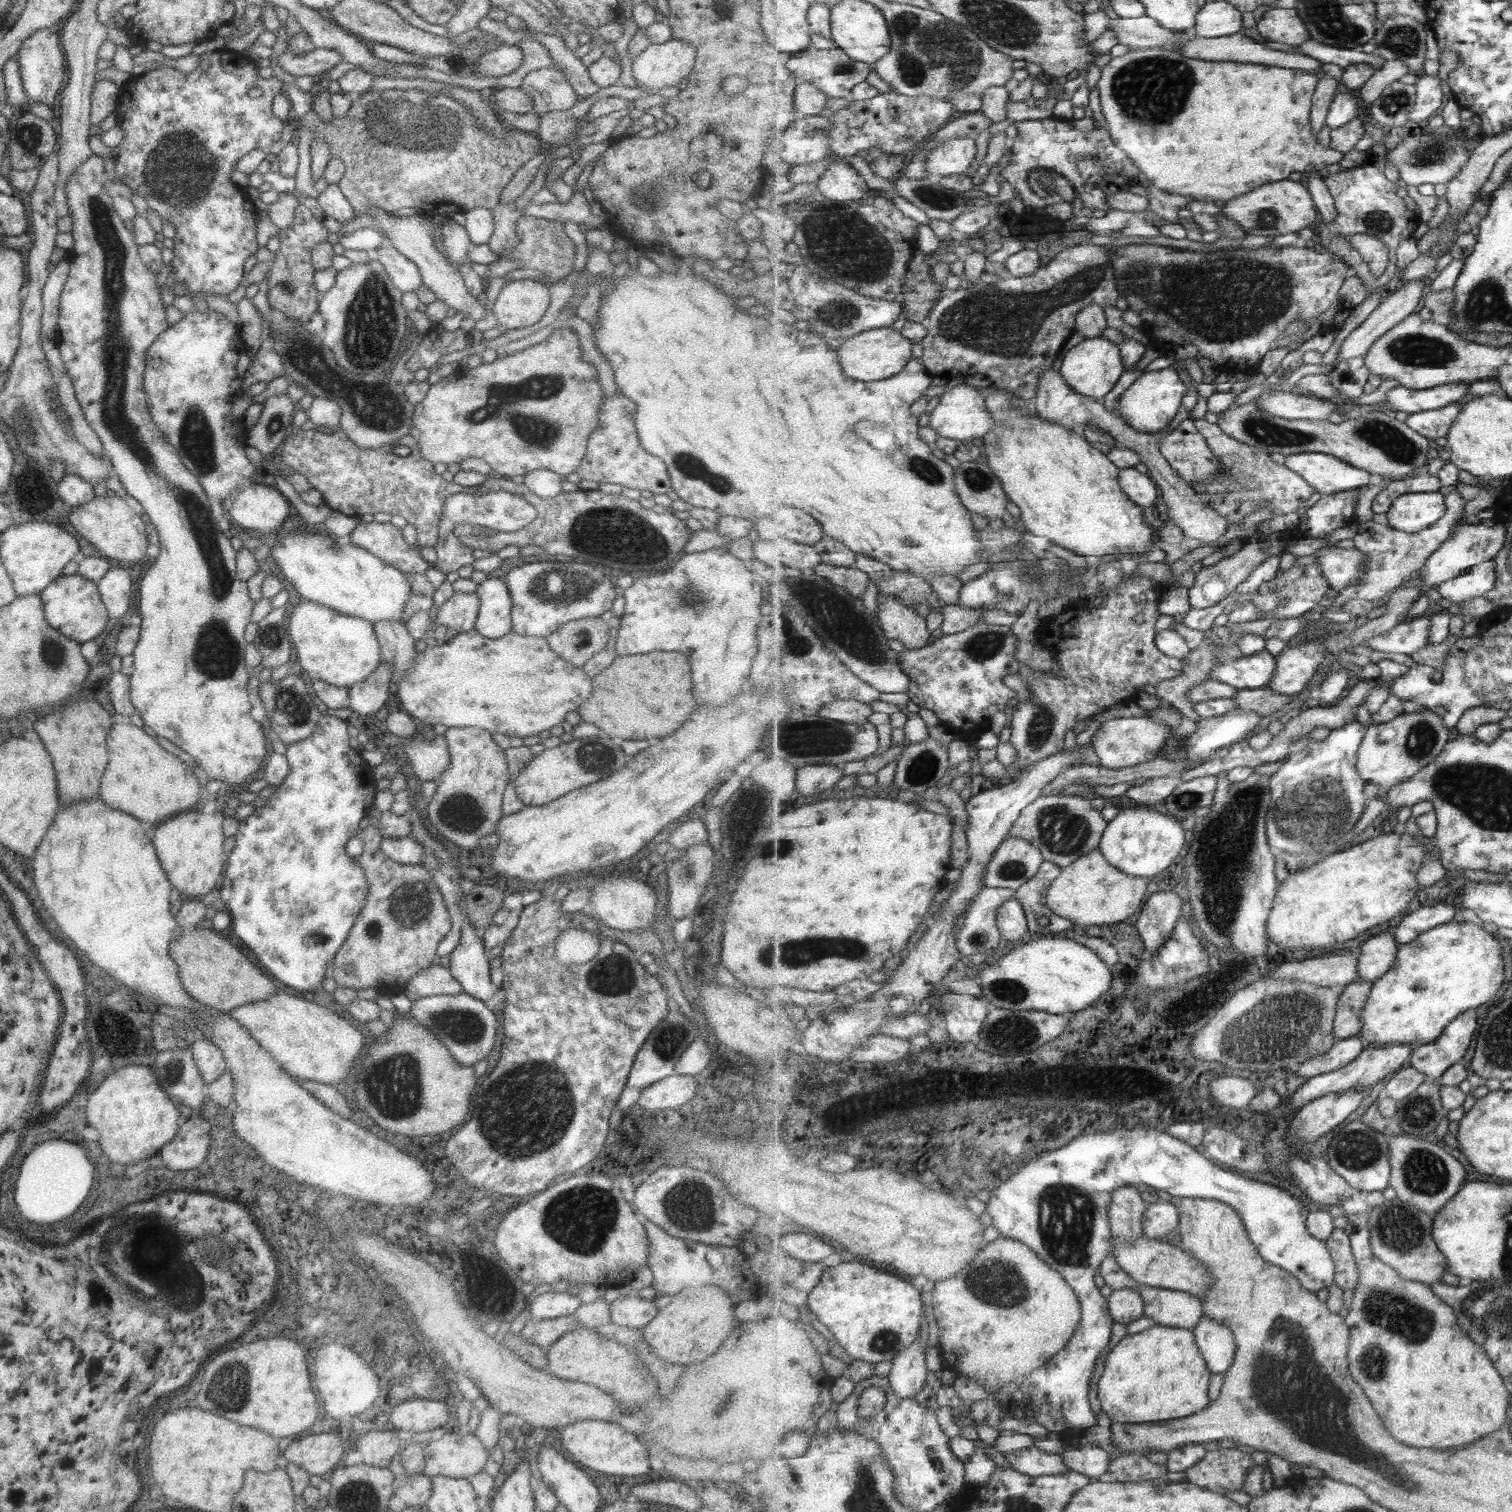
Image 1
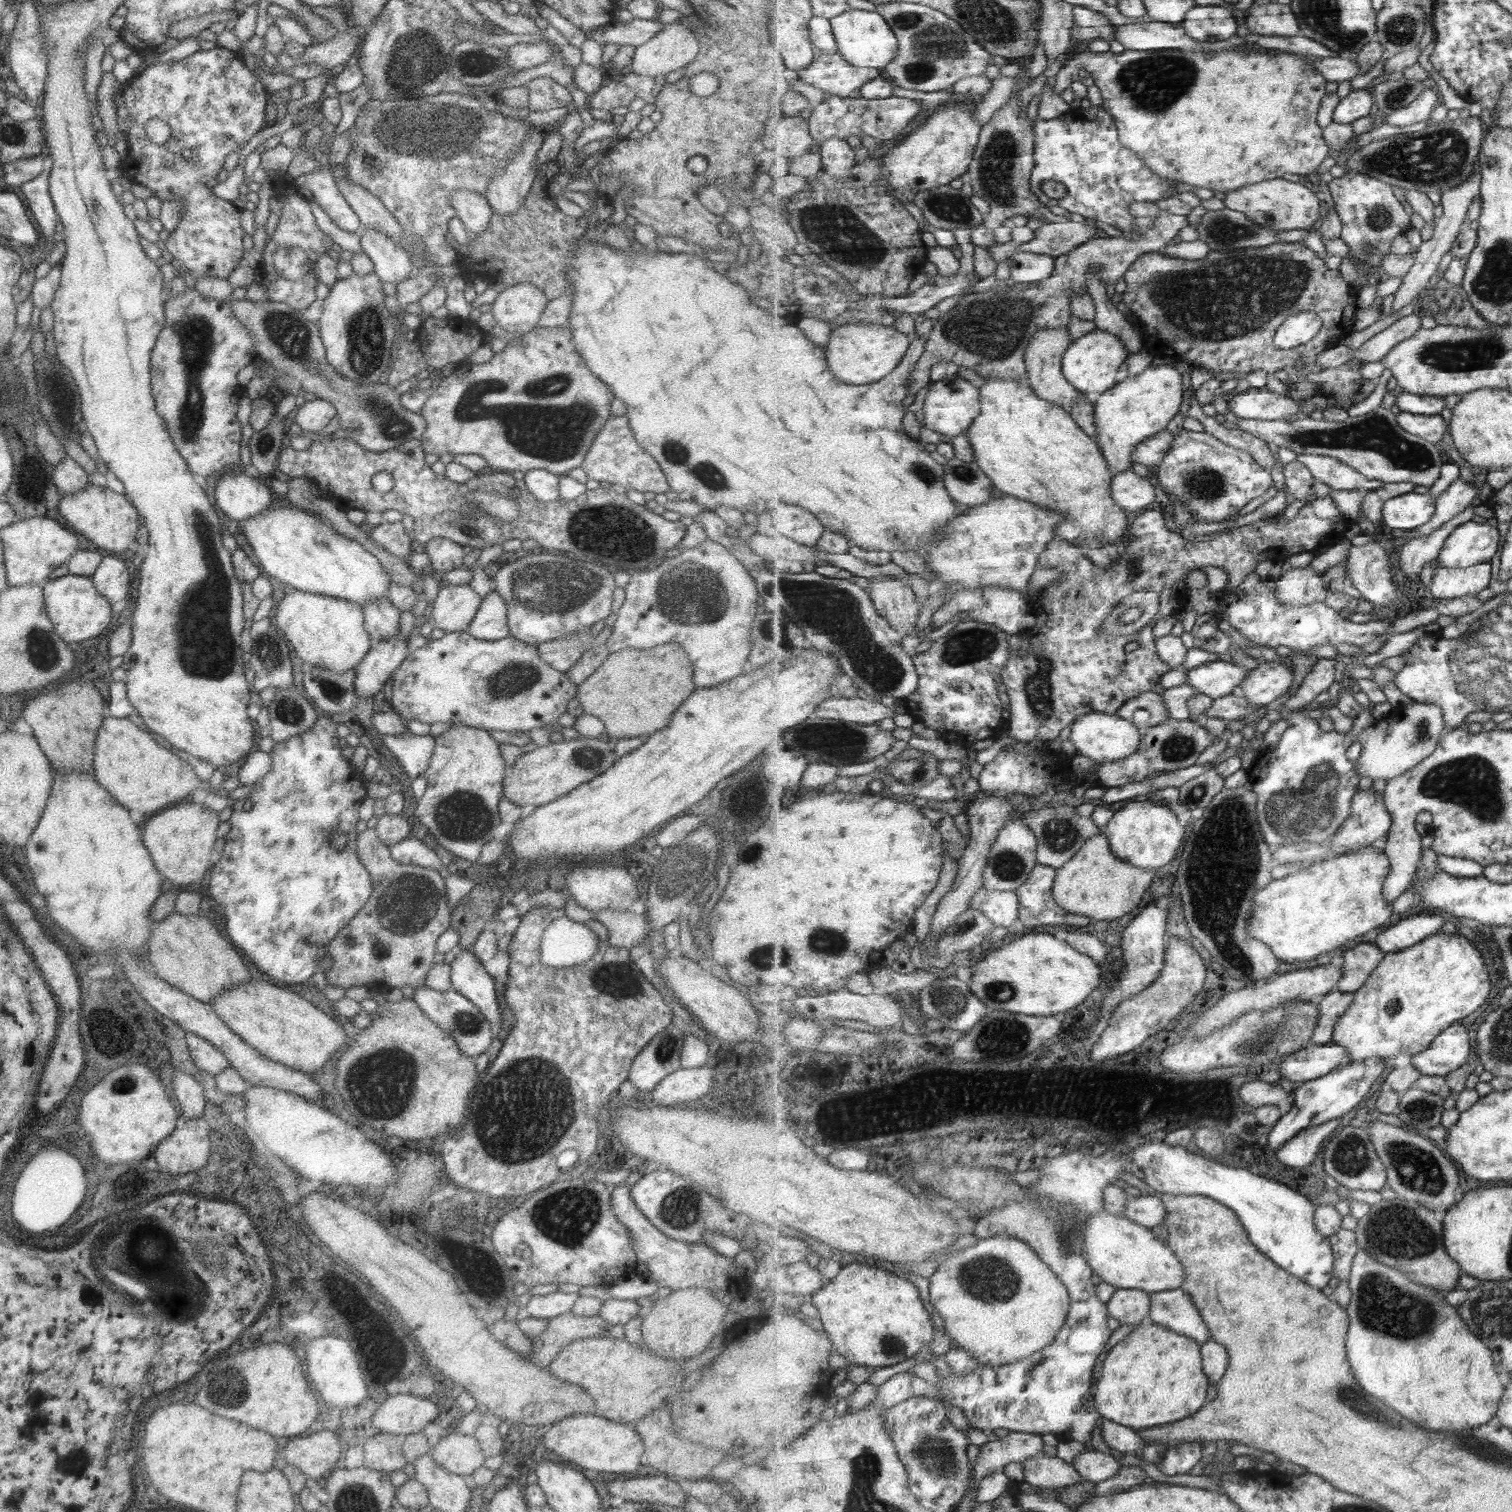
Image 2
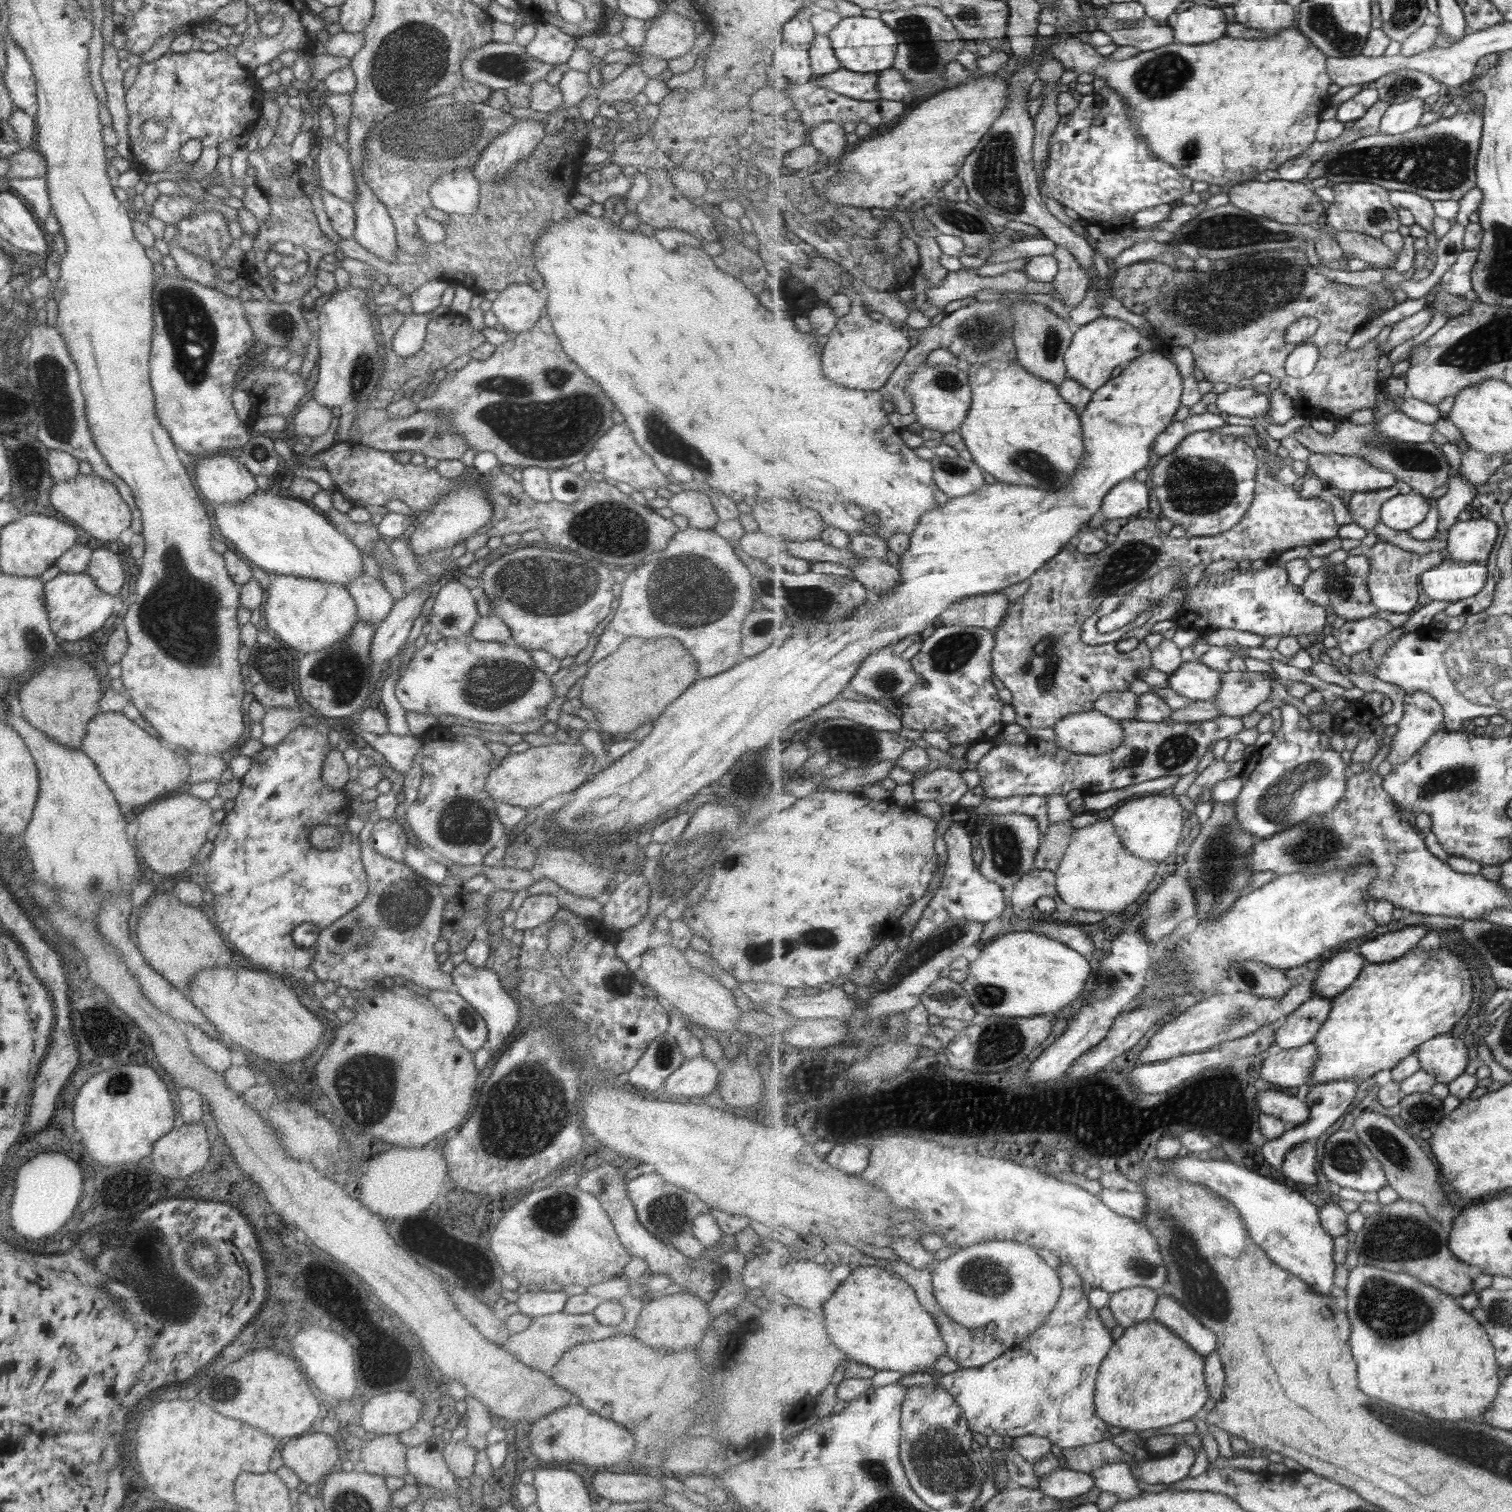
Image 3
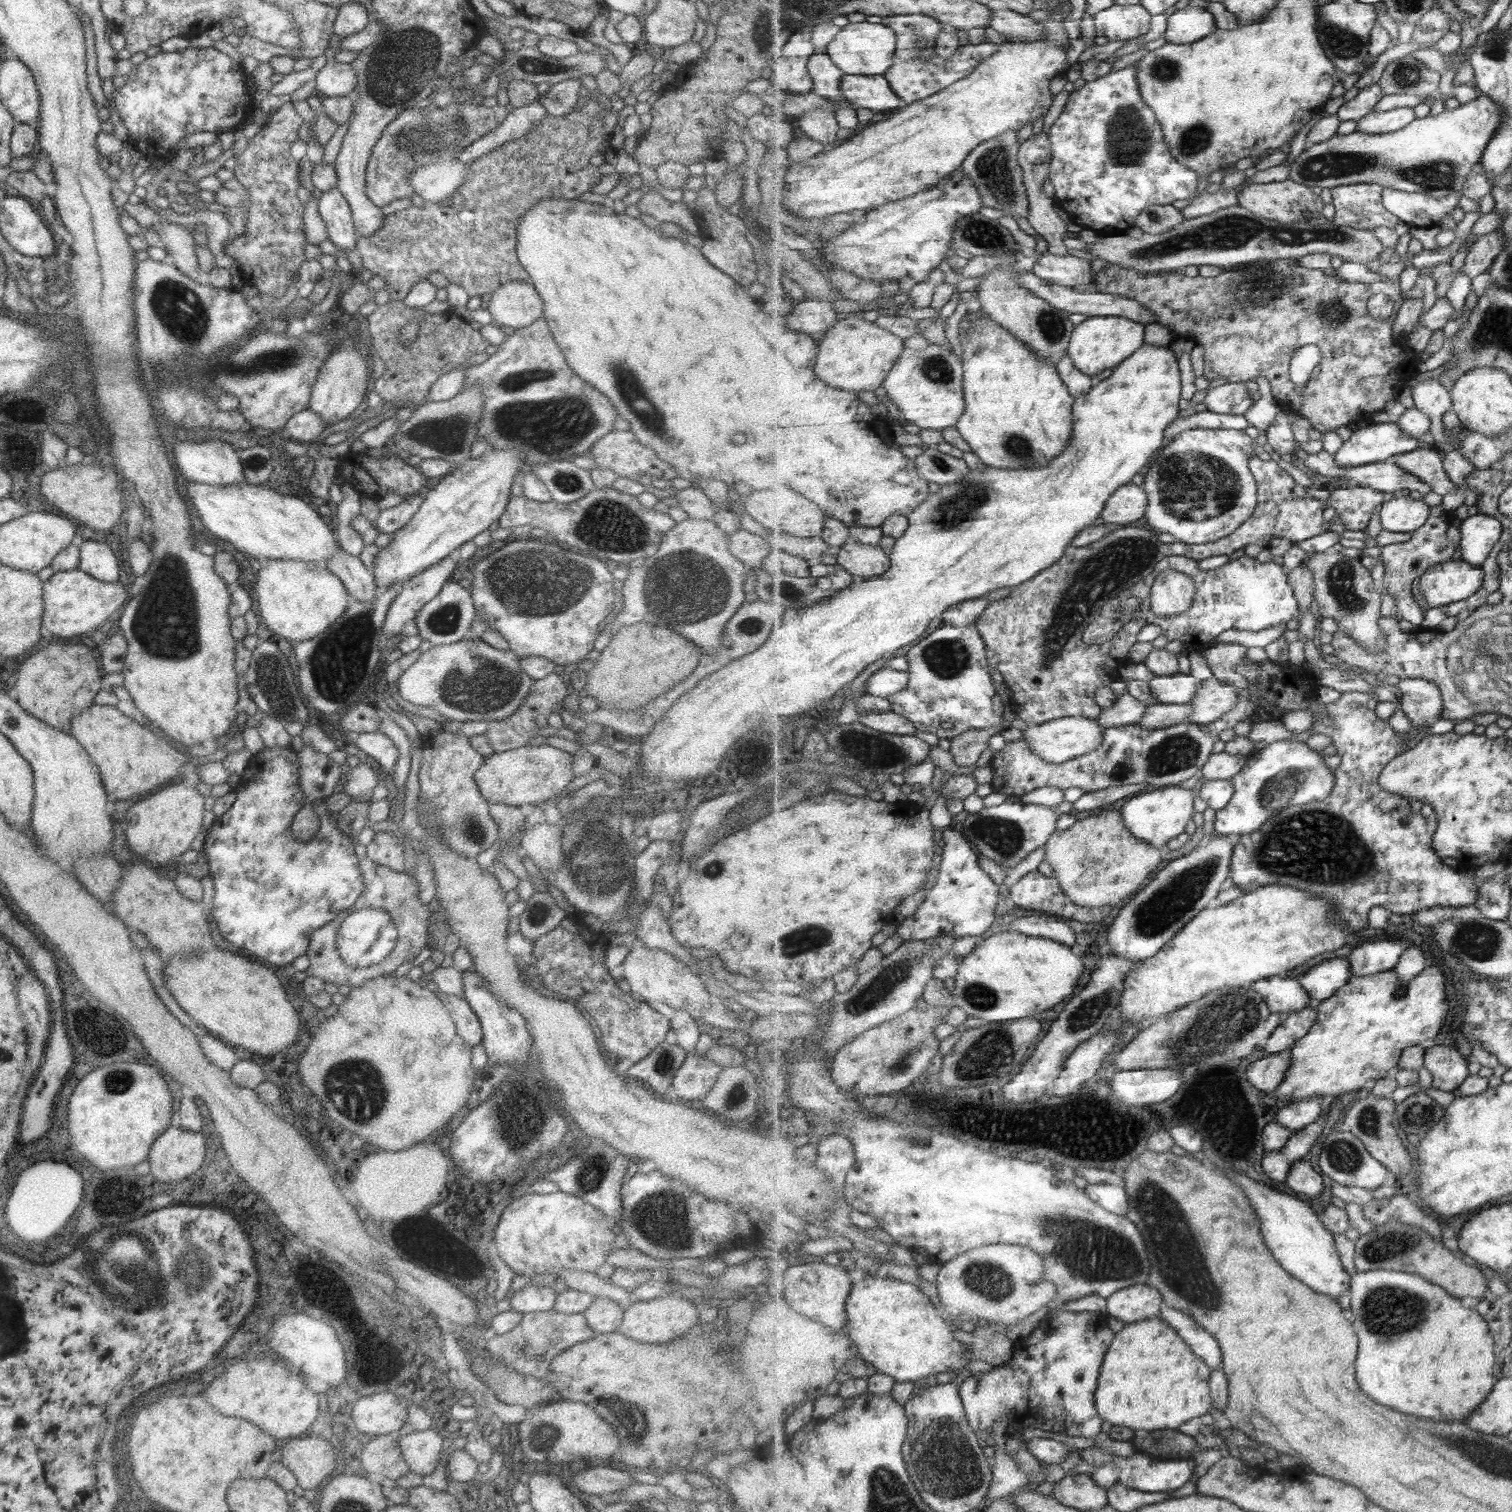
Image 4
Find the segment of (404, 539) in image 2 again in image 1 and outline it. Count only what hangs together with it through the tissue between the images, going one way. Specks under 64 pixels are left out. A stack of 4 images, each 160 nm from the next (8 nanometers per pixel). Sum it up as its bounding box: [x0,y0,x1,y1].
[349,522,430,574]

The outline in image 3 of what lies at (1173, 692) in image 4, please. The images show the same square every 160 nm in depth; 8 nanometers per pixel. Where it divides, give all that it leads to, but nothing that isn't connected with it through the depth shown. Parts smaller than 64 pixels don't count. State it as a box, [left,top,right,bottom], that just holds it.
[1169,660,1223,701]

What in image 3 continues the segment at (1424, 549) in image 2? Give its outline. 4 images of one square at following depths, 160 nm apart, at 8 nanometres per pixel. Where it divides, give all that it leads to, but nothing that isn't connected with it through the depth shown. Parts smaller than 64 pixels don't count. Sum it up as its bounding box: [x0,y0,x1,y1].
[1435,467,1478,541]

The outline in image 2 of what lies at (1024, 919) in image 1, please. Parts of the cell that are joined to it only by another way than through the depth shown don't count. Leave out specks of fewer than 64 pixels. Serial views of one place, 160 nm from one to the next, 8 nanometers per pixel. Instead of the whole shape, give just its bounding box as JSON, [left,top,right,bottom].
[971,889,1020,929]

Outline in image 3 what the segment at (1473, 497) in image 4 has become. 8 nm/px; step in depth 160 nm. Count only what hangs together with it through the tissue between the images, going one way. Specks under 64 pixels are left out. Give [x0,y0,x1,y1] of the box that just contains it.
[1291,389,1450,500]

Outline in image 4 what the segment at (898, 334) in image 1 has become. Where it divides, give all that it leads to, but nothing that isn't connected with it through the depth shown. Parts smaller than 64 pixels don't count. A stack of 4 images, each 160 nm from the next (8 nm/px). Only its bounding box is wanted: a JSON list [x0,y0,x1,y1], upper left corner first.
[816,310,906,393]

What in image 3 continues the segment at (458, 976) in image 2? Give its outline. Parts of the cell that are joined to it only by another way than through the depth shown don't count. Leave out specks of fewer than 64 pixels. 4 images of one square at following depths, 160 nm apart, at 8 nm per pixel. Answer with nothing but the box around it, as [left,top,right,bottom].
[450,961,519,1053]

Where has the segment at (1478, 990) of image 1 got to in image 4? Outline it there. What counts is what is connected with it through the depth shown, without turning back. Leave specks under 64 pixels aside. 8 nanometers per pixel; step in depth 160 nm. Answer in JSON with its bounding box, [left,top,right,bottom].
[1273,966,1449,1102]

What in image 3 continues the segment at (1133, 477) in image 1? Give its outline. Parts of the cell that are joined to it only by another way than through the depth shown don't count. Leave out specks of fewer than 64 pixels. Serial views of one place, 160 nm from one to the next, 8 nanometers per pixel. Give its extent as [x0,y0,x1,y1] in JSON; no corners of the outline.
[1099,478,1151,520]

